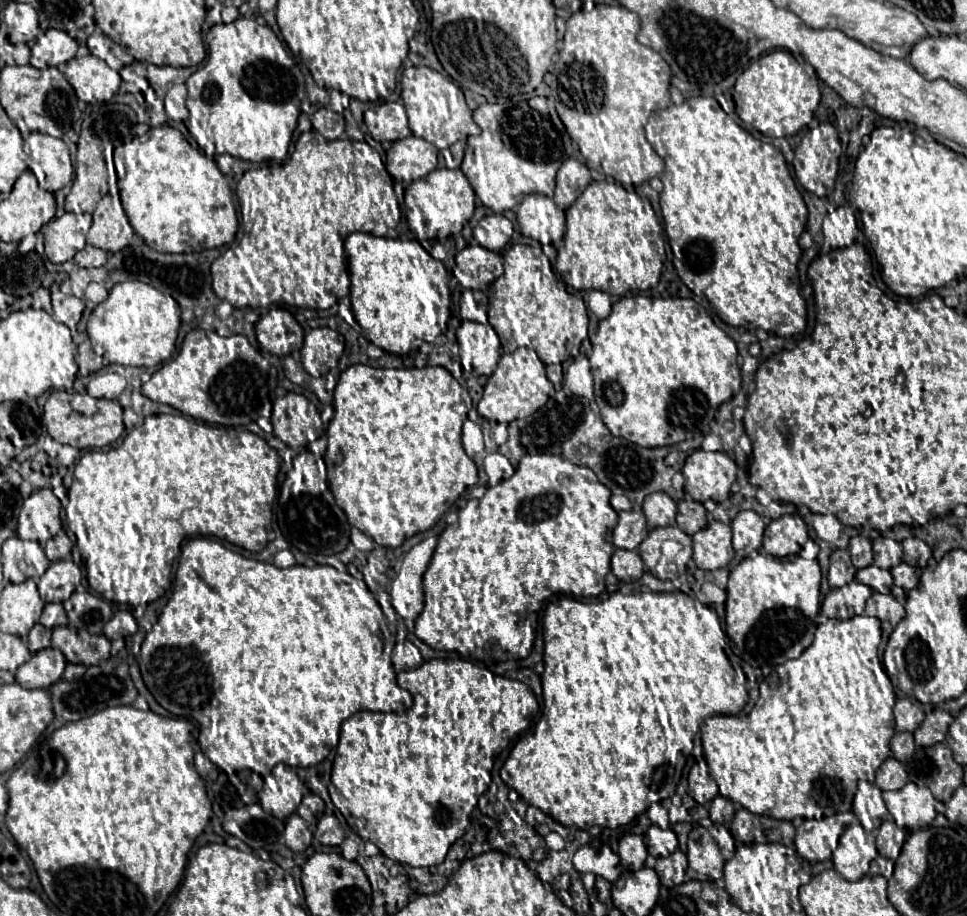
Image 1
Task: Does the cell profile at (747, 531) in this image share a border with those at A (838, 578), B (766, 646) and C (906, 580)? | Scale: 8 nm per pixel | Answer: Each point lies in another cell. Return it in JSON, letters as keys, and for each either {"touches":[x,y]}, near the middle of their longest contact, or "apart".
{"A":"apart","B":{"touches":[754,553]},"C":"apart"}

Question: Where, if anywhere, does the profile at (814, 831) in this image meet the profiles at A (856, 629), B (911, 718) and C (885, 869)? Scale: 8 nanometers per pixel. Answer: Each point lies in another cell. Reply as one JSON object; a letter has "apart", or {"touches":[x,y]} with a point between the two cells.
{"A":{"touches":[825,816]},"B":"apart","C":"apart"}

